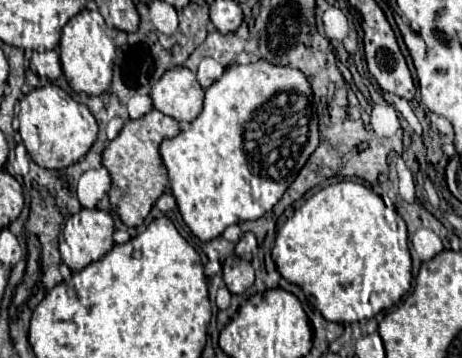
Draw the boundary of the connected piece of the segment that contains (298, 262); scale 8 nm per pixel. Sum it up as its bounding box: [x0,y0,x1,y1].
[271,180,413,324]

